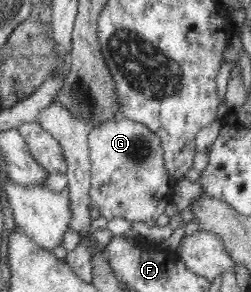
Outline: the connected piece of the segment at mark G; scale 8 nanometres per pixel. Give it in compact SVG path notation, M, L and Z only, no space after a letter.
M110 119L88 129L91 206L111 223L117 218L154 225L168 206L170 173L163 159L162 140L145 124L130 119Z

